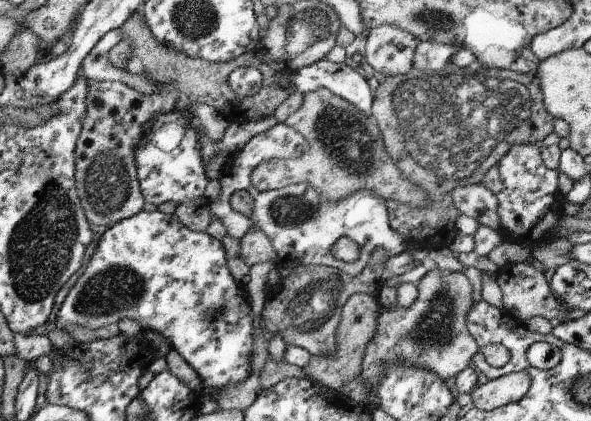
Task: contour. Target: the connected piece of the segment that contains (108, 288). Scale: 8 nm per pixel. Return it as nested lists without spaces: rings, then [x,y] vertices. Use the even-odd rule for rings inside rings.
[[[142,211],[108,229],[99,239],[86,272],[70,289],[52,328],[67,332],[68,328],[81,326],[96,331],[126,319],[135,320],[142,329],[156,331],[167,338],[171,348],[196,371],[204,388],[215,390],[250,375],[252,311],[246,303],[246,291],[240,291],[234,282],[221,241],[206,232],[188,230],[175,213]]]

